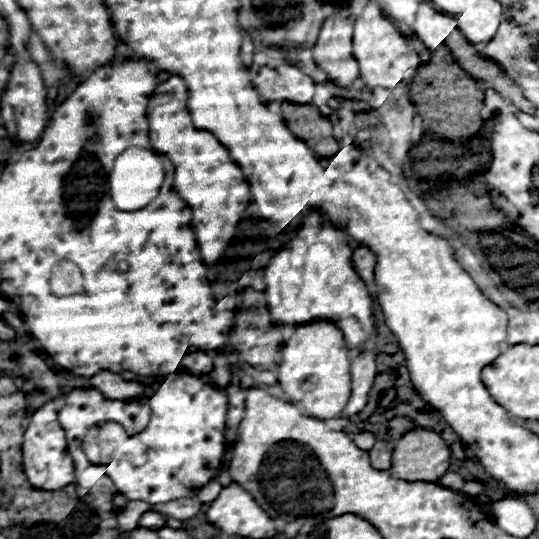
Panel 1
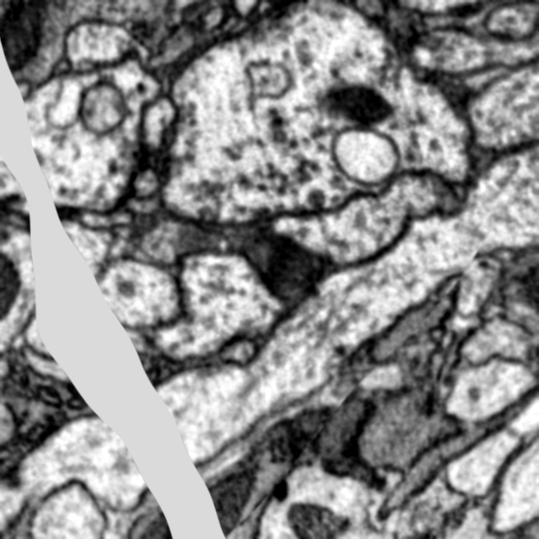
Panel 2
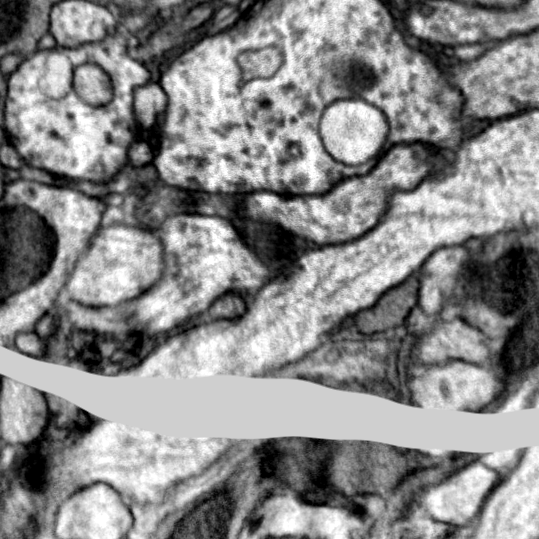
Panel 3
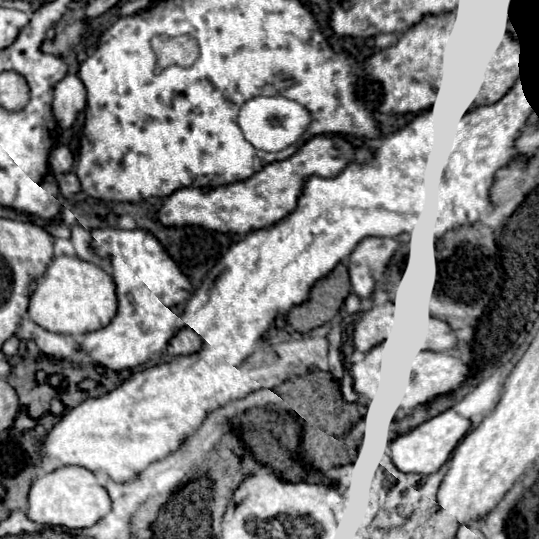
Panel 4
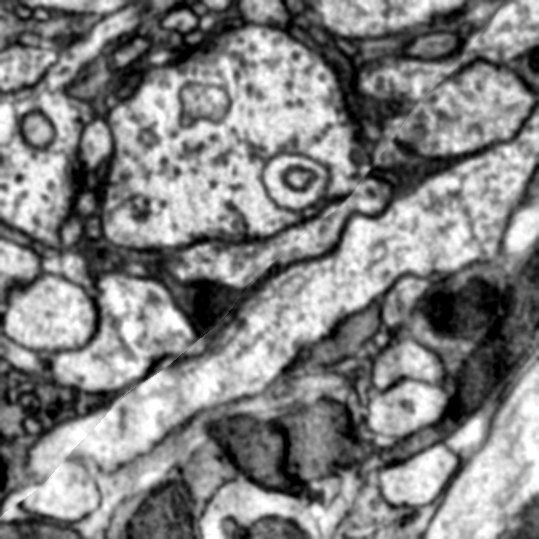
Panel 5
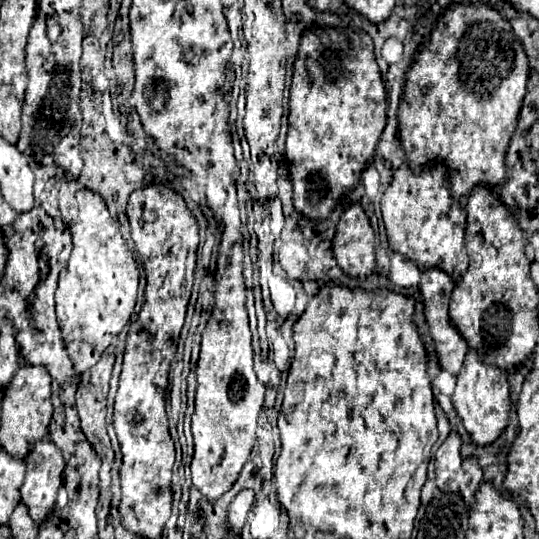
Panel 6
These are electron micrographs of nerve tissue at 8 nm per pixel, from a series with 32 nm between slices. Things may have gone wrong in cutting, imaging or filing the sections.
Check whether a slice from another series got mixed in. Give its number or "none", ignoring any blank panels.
6

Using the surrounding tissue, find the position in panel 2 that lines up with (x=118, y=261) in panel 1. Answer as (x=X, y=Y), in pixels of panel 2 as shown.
(x=284, y=133)

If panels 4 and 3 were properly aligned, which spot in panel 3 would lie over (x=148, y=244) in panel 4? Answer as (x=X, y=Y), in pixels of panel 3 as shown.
(x=222, y=230)

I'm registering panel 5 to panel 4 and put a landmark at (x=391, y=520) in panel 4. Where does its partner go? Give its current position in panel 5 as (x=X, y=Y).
(x=360, y=530)

